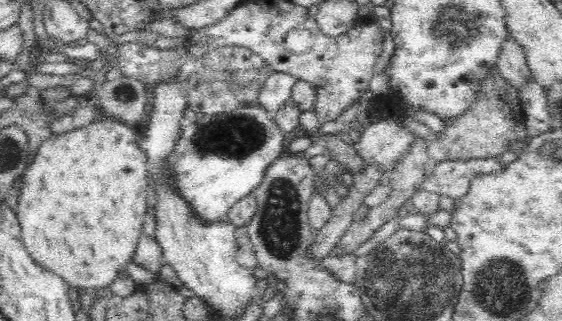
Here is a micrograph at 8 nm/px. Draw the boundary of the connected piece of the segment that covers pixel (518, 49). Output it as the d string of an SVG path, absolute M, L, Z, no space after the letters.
M509 35L498 55L497 67L501 76L519 90L530 83L531 71L523 47Z

